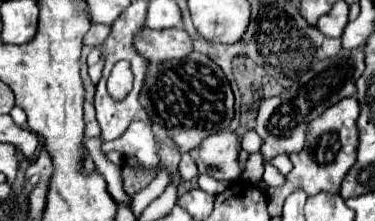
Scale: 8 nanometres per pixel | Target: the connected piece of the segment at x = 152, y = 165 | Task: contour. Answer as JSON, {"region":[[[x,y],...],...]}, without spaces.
{"region":[[[136,119],[128,131],[116,139],[105,142],[102,150],[106,154],[110,150],[116,150],[124,157],[132,157],[136,163],[134,169],[158,169],[158,135],[148,119]]]}

